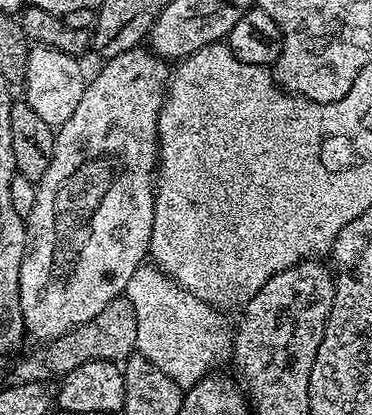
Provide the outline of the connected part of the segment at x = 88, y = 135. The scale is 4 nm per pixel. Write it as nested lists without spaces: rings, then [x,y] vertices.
[[[143,45],[134,47],[133,50],[122,52],[122,56],[114,56],[107,59],[103,63],[104,67],[97,72],[96,75],[91,75],[90,81],[85,85],[82,92],[82,100],[78,100],[78,108],[74,108],[74,116],[70,116],[70,120],[66,120],[66,124],[62,124],[56,130],[56,143],[54,144],[54,156],[50,160],[50,168],[46,168],[46,176],[42,176],[42,180],[36,187],[36,199],[34,200],[34,212],[30,212],[30,216],[26,220],[28,228],[28,243],[24,249],[24,259],[22,260],[22,268],[20,269],[20,307],[22,308],[22,316],[24,317],[24,328],[29,335],[32,334],[36,338],[44,338],[43,340],[51,340],[62,336],[66,332],[70,332],[74,328],[78,328],[82,324],[86,324],[86,320],[94,320],[94,316],[98,316],[98,312],[102,312],[102,308],[106,308],[106,304],[110,304],[110,300],[121,297],[123,295],[126,284],[130,284],[130,276],[134,276],[134,272],[140,266],[145,265],[146,259],[149,257],[150,251],[150,236],[154,228],[154,216],[156,215],[156,187],[154,179],[158,169],[158,155],[160,153],[160,133],[158,132],[158,120],[160,119],[160,109],[164,107],[164,95],[168,92],[168,84],[170,81],[170,66],[165,59],[153,54],[151,49],[145,48]]]

